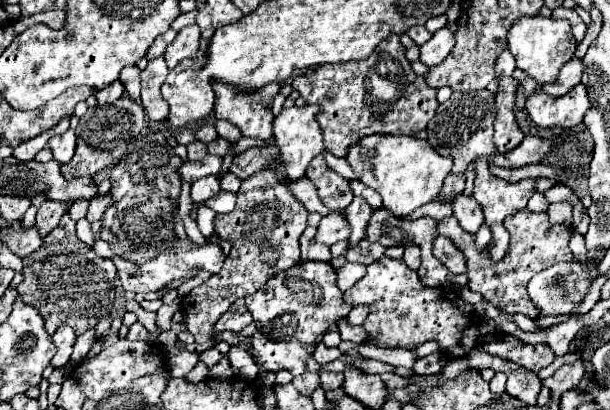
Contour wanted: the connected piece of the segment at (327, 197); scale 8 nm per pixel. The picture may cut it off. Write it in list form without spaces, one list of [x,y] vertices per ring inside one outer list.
[[[322,154],[312,158],[312,162],[308,164],[306,178],[316,186],[322,204],[332,212],[344,210],[354,198],[348,182],[342,176],[338,176],[332,168],[326,166],[326,160]]]

